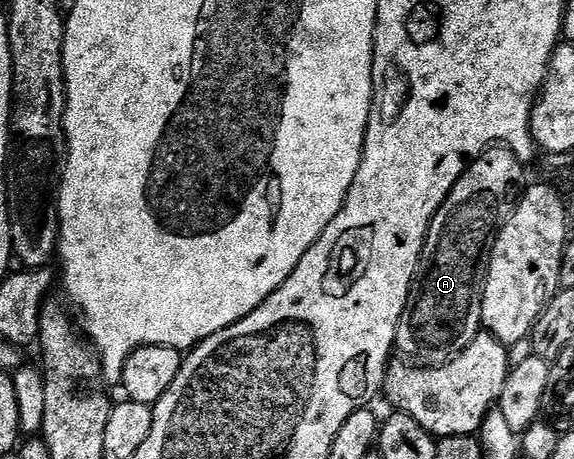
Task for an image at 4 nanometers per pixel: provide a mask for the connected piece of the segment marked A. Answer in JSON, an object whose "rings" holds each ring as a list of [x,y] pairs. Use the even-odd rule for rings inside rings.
{"rings":[[[492,148],[486,150],[476,162],[472,162],[470,168],[459,177],[457,184],[453,184],[449,196],[431,221],[419,261],[419,272],[395,333],[395,350],[403,353],[400,355],[404,359],[419,364],[442,364],[460,354],[481,333],[483,283],[487,281],[487,269],[497,236],[523,197],[525,183],[528,181],[523,170],[526,170],[525,164],[514,152],[506,148]]]}

